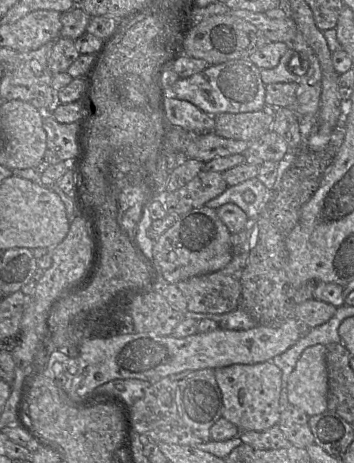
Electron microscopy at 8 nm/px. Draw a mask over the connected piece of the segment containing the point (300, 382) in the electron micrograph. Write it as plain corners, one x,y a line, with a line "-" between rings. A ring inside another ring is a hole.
325,345
306,348
286,382
289,404
310,417
327,410
329,387
325,354

